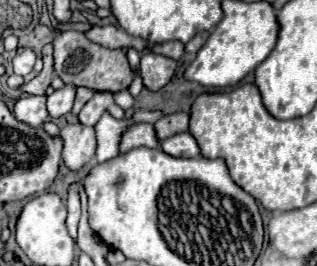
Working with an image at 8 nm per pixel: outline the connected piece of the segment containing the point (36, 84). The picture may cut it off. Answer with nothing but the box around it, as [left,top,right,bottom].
[22,45,54,95]

